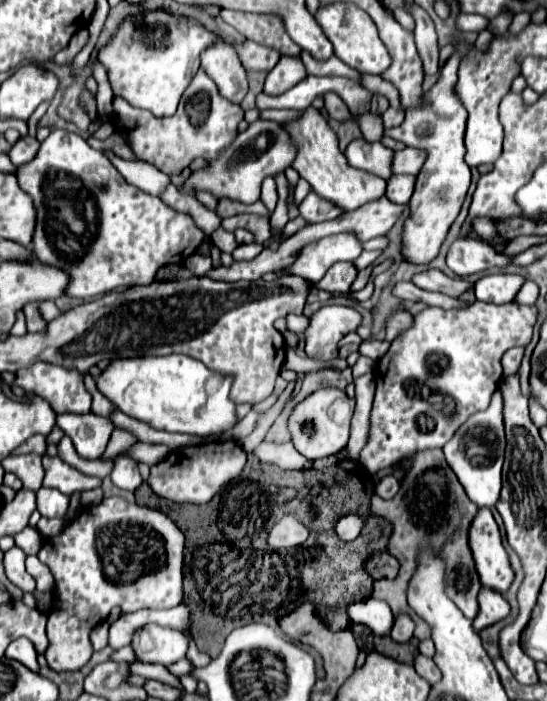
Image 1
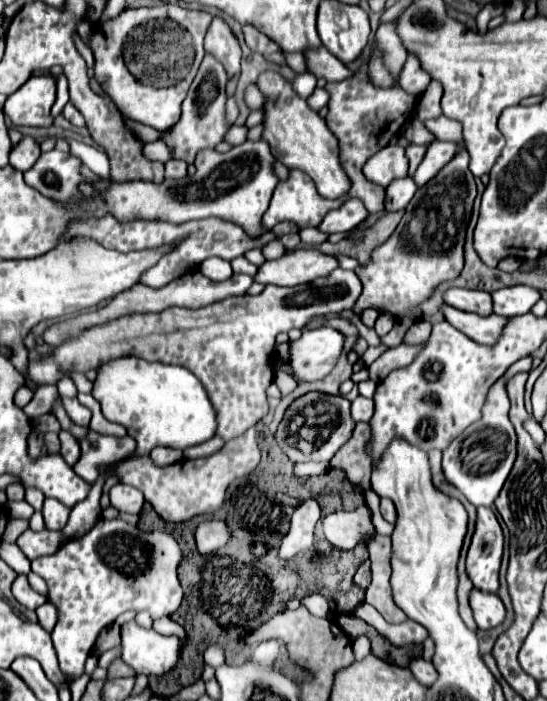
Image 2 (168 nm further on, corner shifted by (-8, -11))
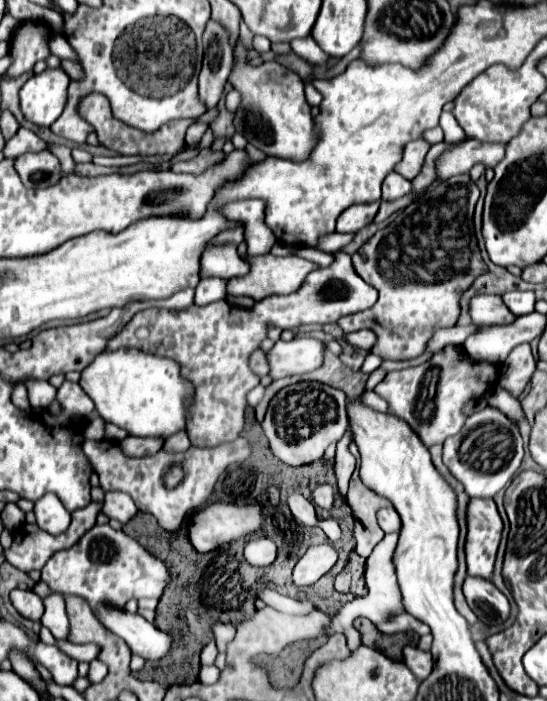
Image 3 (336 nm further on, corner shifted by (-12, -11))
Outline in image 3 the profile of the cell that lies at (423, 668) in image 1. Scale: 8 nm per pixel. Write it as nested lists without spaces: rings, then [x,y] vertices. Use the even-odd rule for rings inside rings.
[[[404,646],[402,652],[404,652],[404,664],[410,668],[410,672],[418,680],[424,680],[428,676],[428,672],[432,672],[434,662],[432,662],[430,652],[424,652],[416,646]]]

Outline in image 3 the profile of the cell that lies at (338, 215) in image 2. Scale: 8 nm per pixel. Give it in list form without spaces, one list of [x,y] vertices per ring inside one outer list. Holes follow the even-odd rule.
[[[376,200],[376,204],[354,204],[352,208],[344,210],[338,218],[336,232],[358,232],[358,230],[362,230],[364,226],[368,226],[374,220],[378,206],[380,206],[380,200]]]

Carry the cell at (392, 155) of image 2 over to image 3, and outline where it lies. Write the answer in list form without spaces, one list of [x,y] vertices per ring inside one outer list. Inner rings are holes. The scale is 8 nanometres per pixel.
[[[420,138],[420,140],[414,140],[414,142],[410,142],[410,144],[406,144],[404,158],[402,158],[402,162],[396,164],[394,170],[396,170],[398,174],[402,174],[406,180],[416,178],[418,172],[420,172],[420,168],[422,168],[422,164],[424,164],[424,156],[426,156],[428,148],[430,148],[430,144],[428,144],[426,140],[422,140],[422,138]]]

